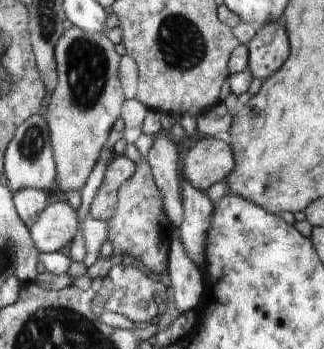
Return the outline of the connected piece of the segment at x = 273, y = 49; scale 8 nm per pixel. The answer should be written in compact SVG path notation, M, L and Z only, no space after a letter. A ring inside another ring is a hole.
M277 22L257 27L255 36L247 45L250 72L262 82L279 70L289 56L287 32Z

